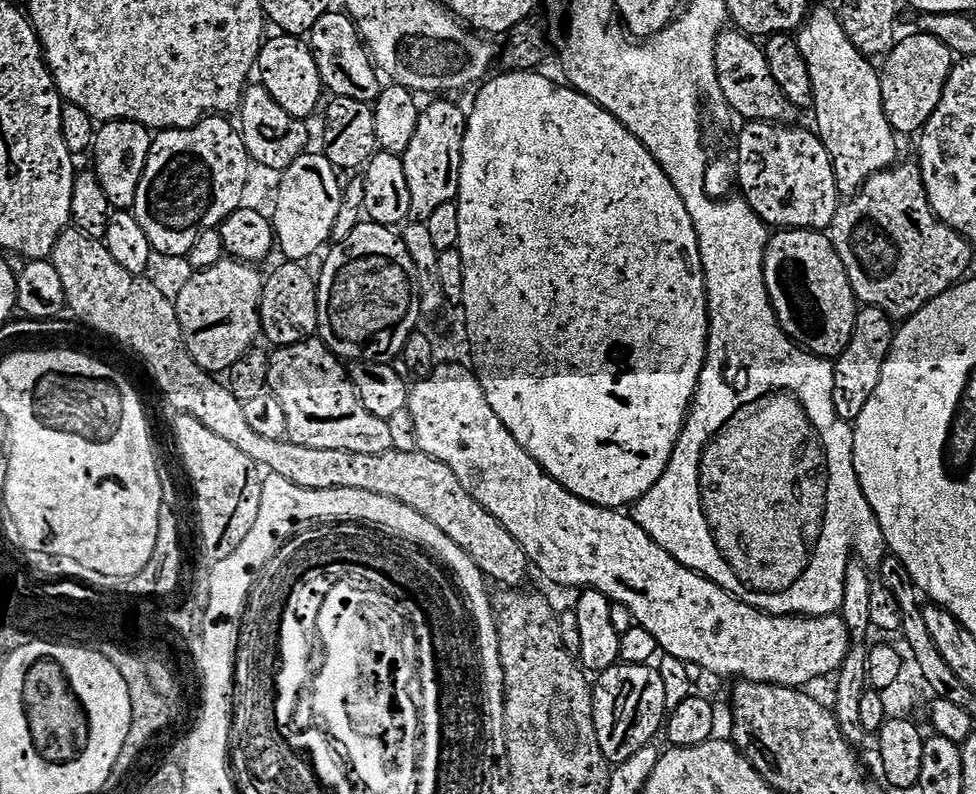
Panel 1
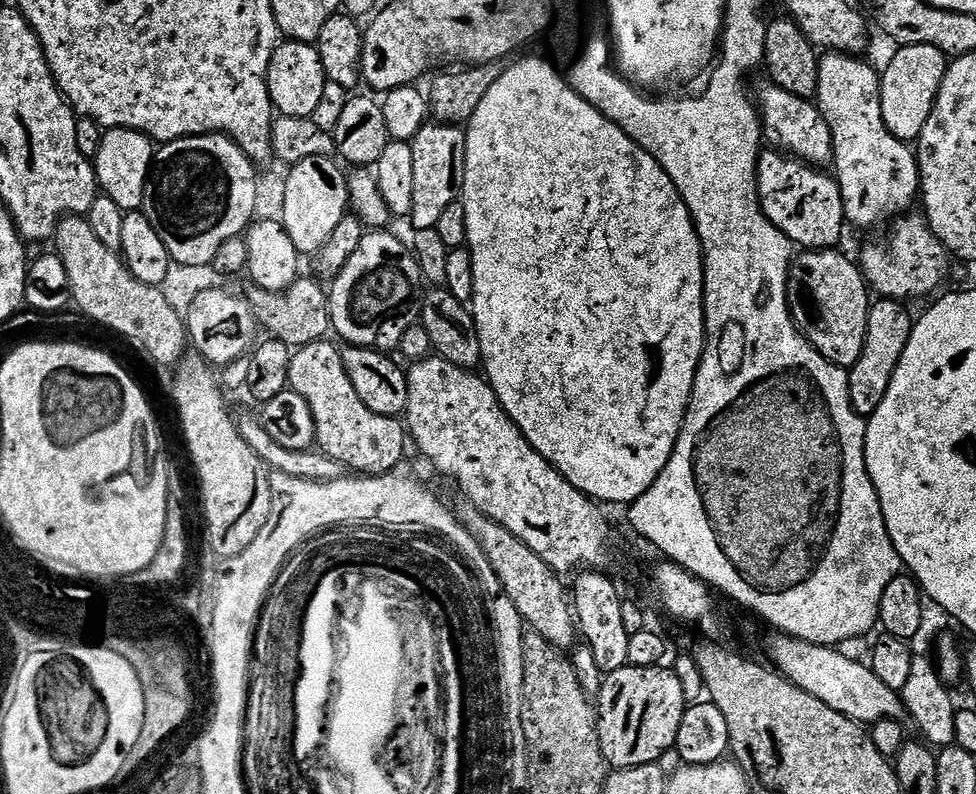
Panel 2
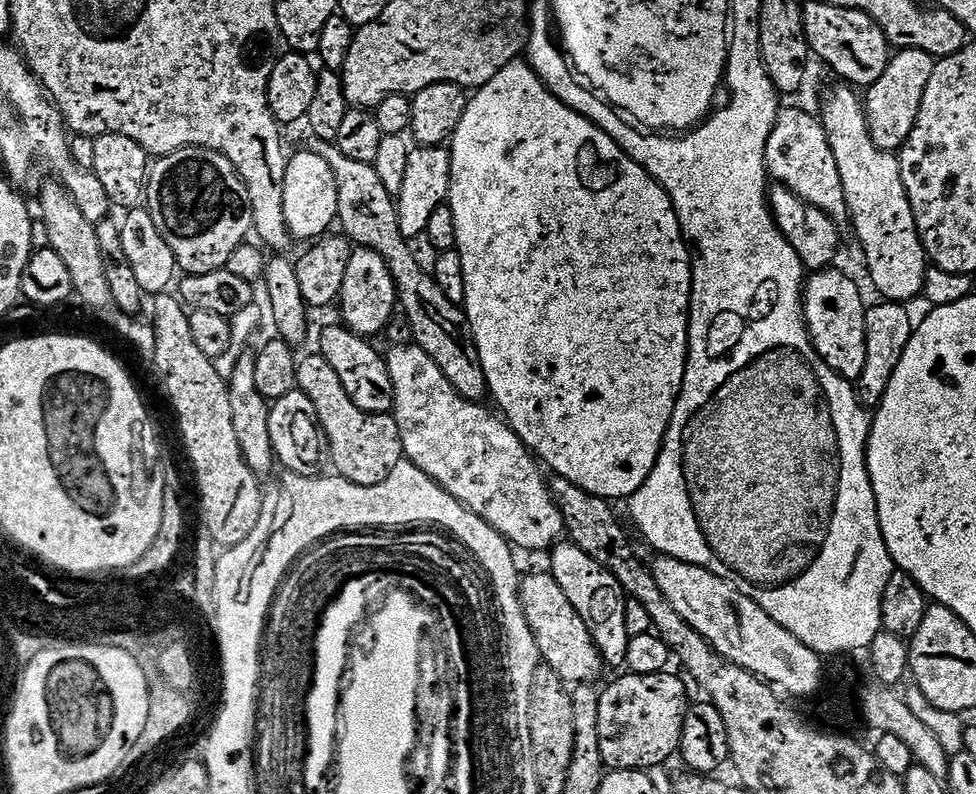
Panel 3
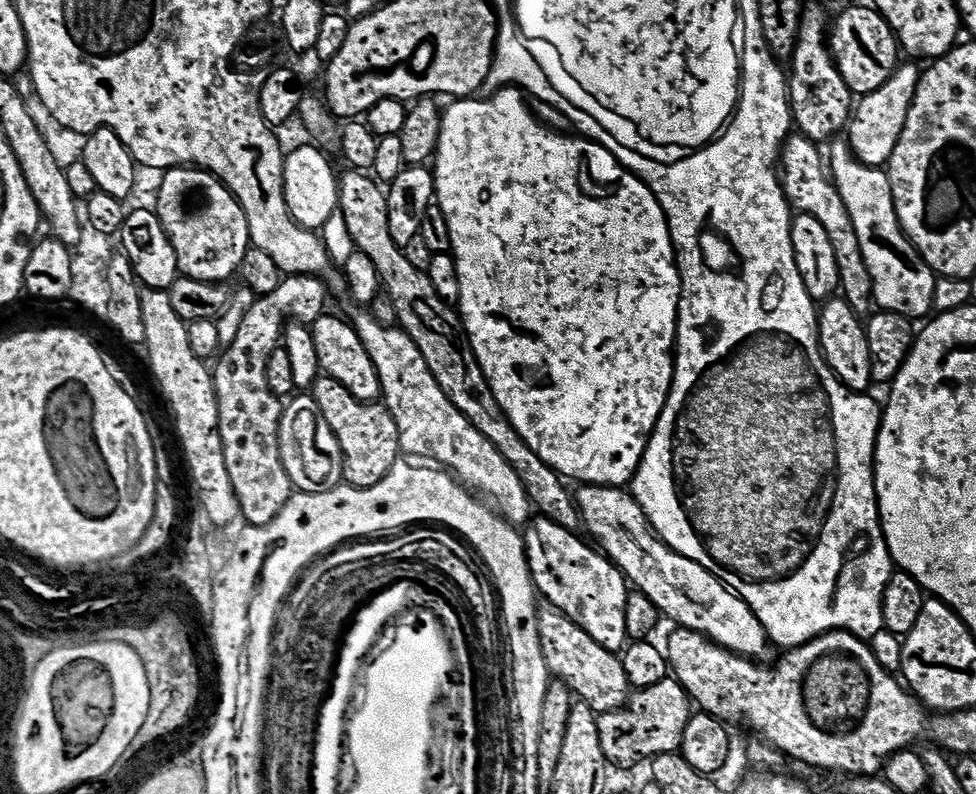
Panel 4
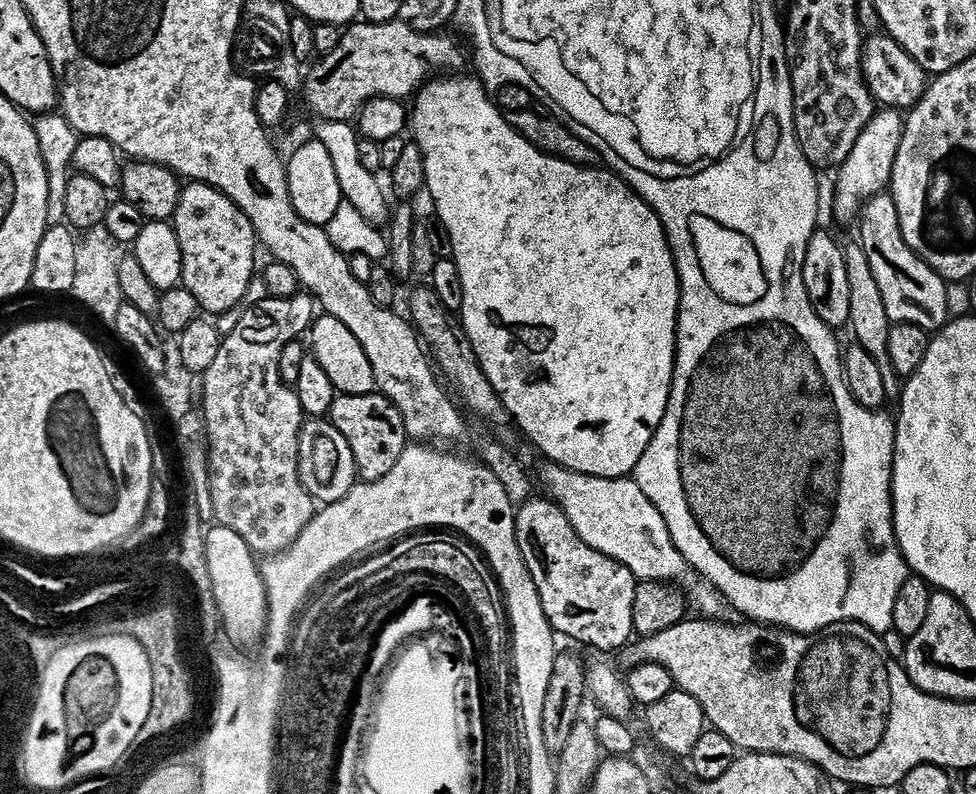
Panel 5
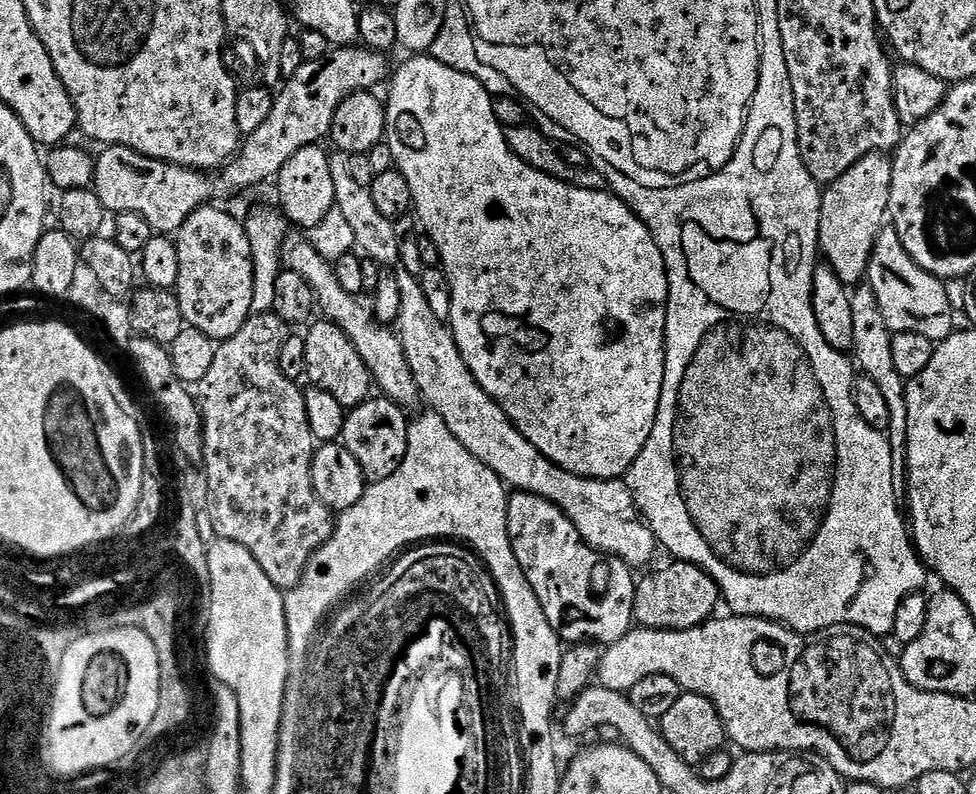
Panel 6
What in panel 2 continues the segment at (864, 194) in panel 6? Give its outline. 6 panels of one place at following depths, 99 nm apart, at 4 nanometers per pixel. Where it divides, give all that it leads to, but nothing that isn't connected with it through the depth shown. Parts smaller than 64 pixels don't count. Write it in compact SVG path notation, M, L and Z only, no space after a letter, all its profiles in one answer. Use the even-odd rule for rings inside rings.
M906 45L897 47L888 64L888 69L880 76L880 106L886 130L894 138L905 142L920 139L922 126L930 118L930 110L936 101L940 83L949 61L940 49L932 45Z

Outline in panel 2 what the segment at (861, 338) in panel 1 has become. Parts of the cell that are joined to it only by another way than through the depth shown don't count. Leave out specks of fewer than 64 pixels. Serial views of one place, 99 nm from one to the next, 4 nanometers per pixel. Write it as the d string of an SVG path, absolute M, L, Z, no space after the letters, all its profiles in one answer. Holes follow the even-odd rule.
M877 299L868 310L868 325L866 326L866 342L862 346L862 354L854 366L847 369L848 373L848 397L852 403L852 409L859 416L870 417L878 406L882 406L882 398L886 398L886 390L890 386L890 378L902 358L902 350L906 350L906 342L912 333L913 317L908 317L908 312L899 300Z

